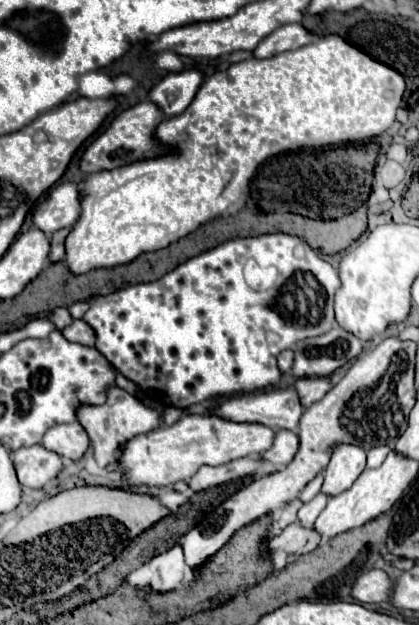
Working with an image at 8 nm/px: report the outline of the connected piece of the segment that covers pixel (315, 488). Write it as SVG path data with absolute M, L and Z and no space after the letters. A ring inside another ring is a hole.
M318 474L314 480L310 480L310 484L306 484L306 488L300 492L300 500L302 502L310 502L320 492L322 482L324 482L324 474Z

